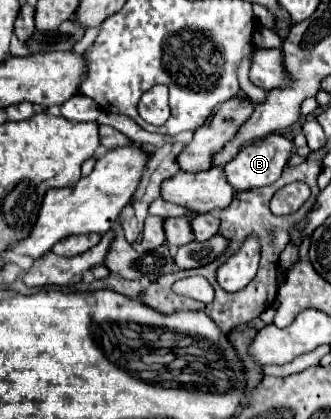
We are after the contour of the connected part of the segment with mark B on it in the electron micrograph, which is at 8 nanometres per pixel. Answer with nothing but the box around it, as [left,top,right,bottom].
[224,134,292,190]

